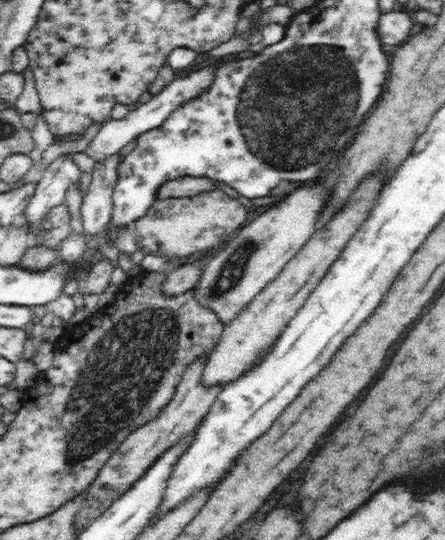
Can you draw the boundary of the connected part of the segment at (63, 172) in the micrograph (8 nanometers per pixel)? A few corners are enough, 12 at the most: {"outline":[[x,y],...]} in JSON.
{"outline":[[71,152],[43,172],[21,216],[32,228],[66,193],[82,172]]}

